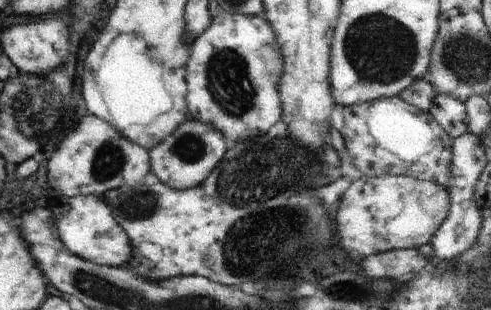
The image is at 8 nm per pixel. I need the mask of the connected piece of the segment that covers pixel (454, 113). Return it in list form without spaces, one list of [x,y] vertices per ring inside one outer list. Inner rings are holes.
[[[436,93],[428,112],[452,139],[468,132],[467,110],[465,104],[457,98],[449,94]]]

